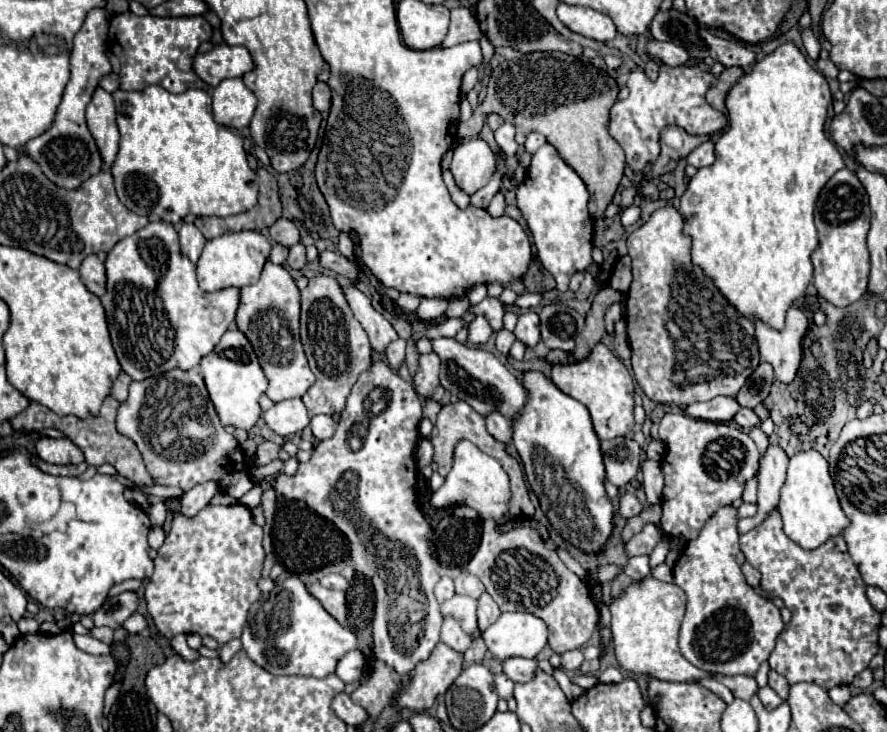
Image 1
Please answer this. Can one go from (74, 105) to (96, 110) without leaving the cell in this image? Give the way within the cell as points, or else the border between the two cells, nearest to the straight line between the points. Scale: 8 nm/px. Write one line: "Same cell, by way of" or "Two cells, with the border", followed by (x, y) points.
Two cells, with the border (97, 88), (91, 102), (85, 108), (85, 116), (89, 132), (94, 136), (99, 154), (102, 156), (102, 171)

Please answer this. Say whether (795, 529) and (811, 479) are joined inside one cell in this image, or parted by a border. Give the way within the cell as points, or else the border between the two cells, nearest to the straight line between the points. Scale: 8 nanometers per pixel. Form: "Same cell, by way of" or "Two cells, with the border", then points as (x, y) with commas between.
Same cell, by way of (806, 515)

